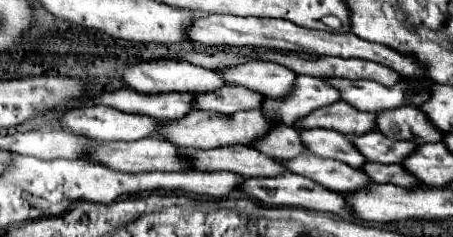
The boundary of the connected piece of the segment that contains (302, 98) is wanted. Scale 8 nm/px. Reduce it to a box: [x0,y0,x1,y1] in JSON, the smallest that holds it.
[262,75,340,125]

